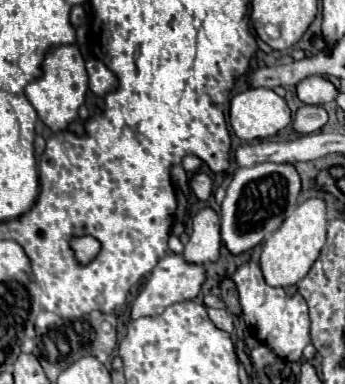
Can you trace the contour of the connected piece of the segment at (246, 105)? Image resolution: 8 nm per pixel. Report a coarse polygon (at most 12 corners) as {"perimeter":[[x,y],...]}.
{"perimeter":[[270,88],[230,100],[240,140],[266,140],[292,122]]}

